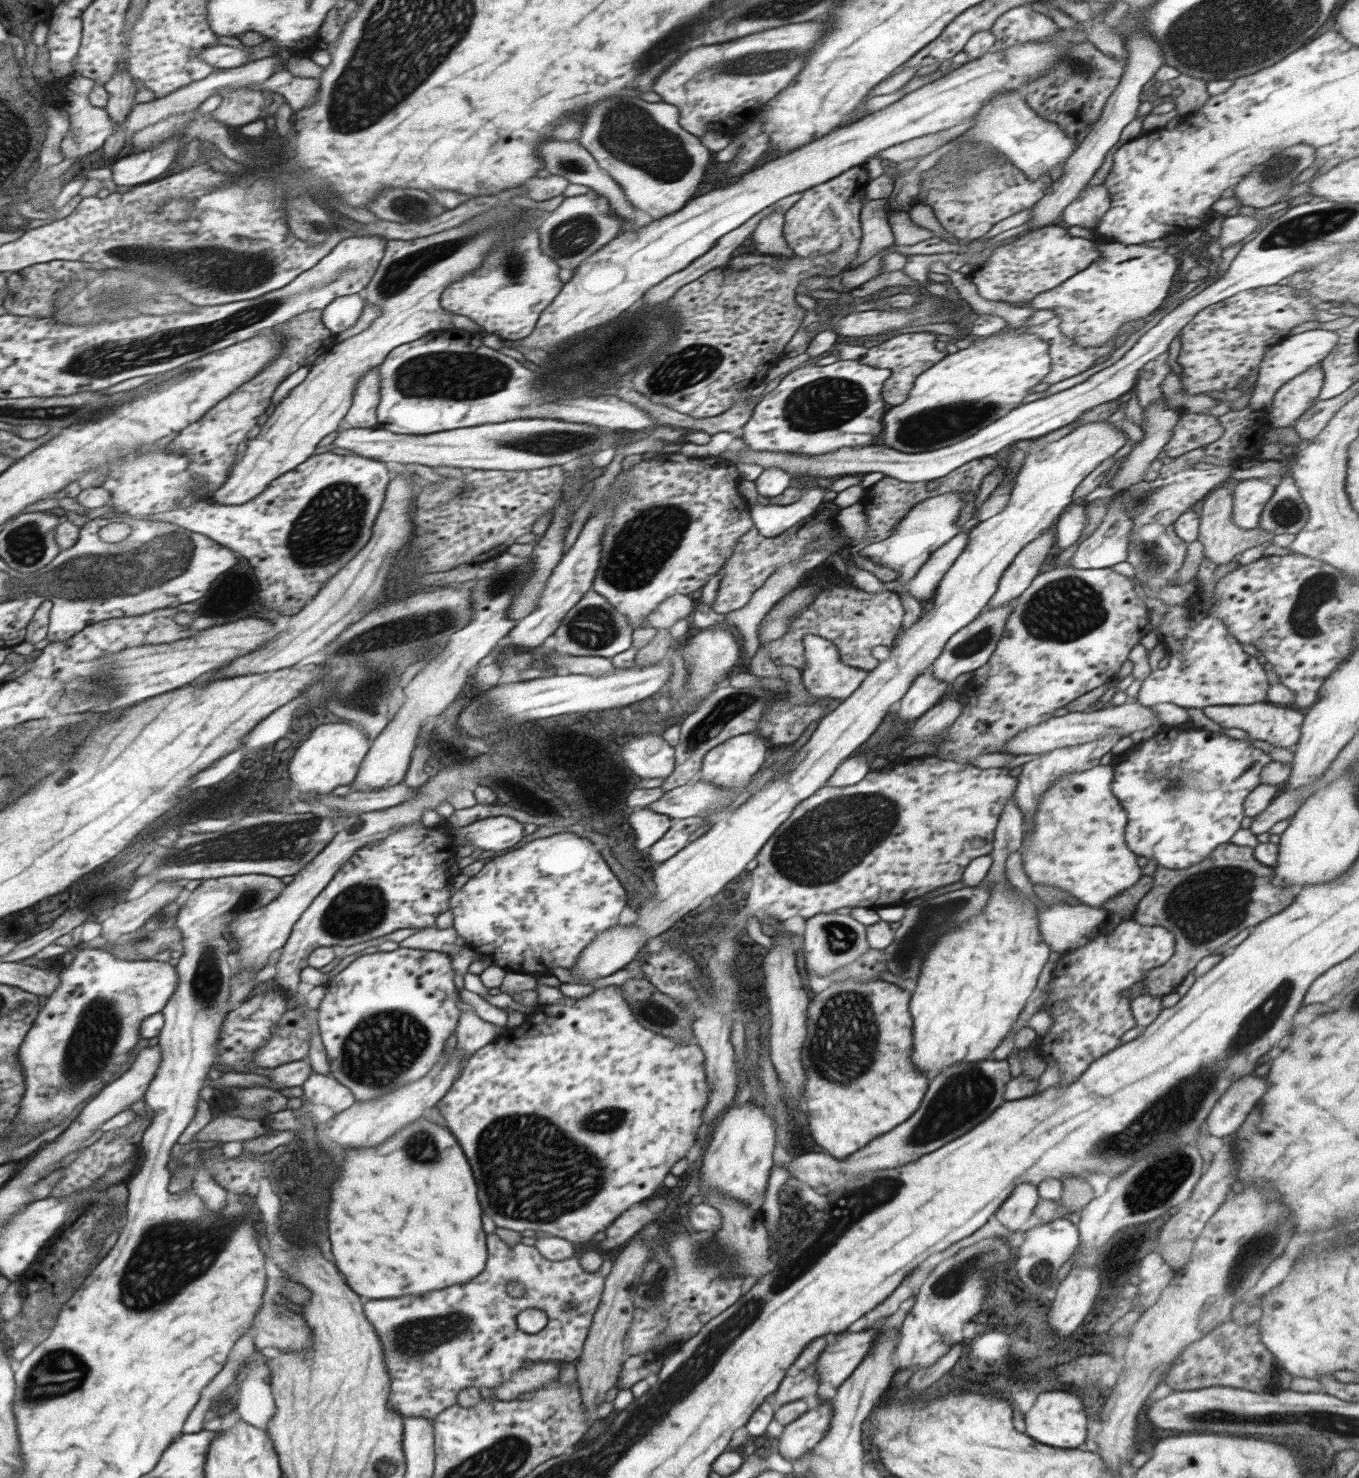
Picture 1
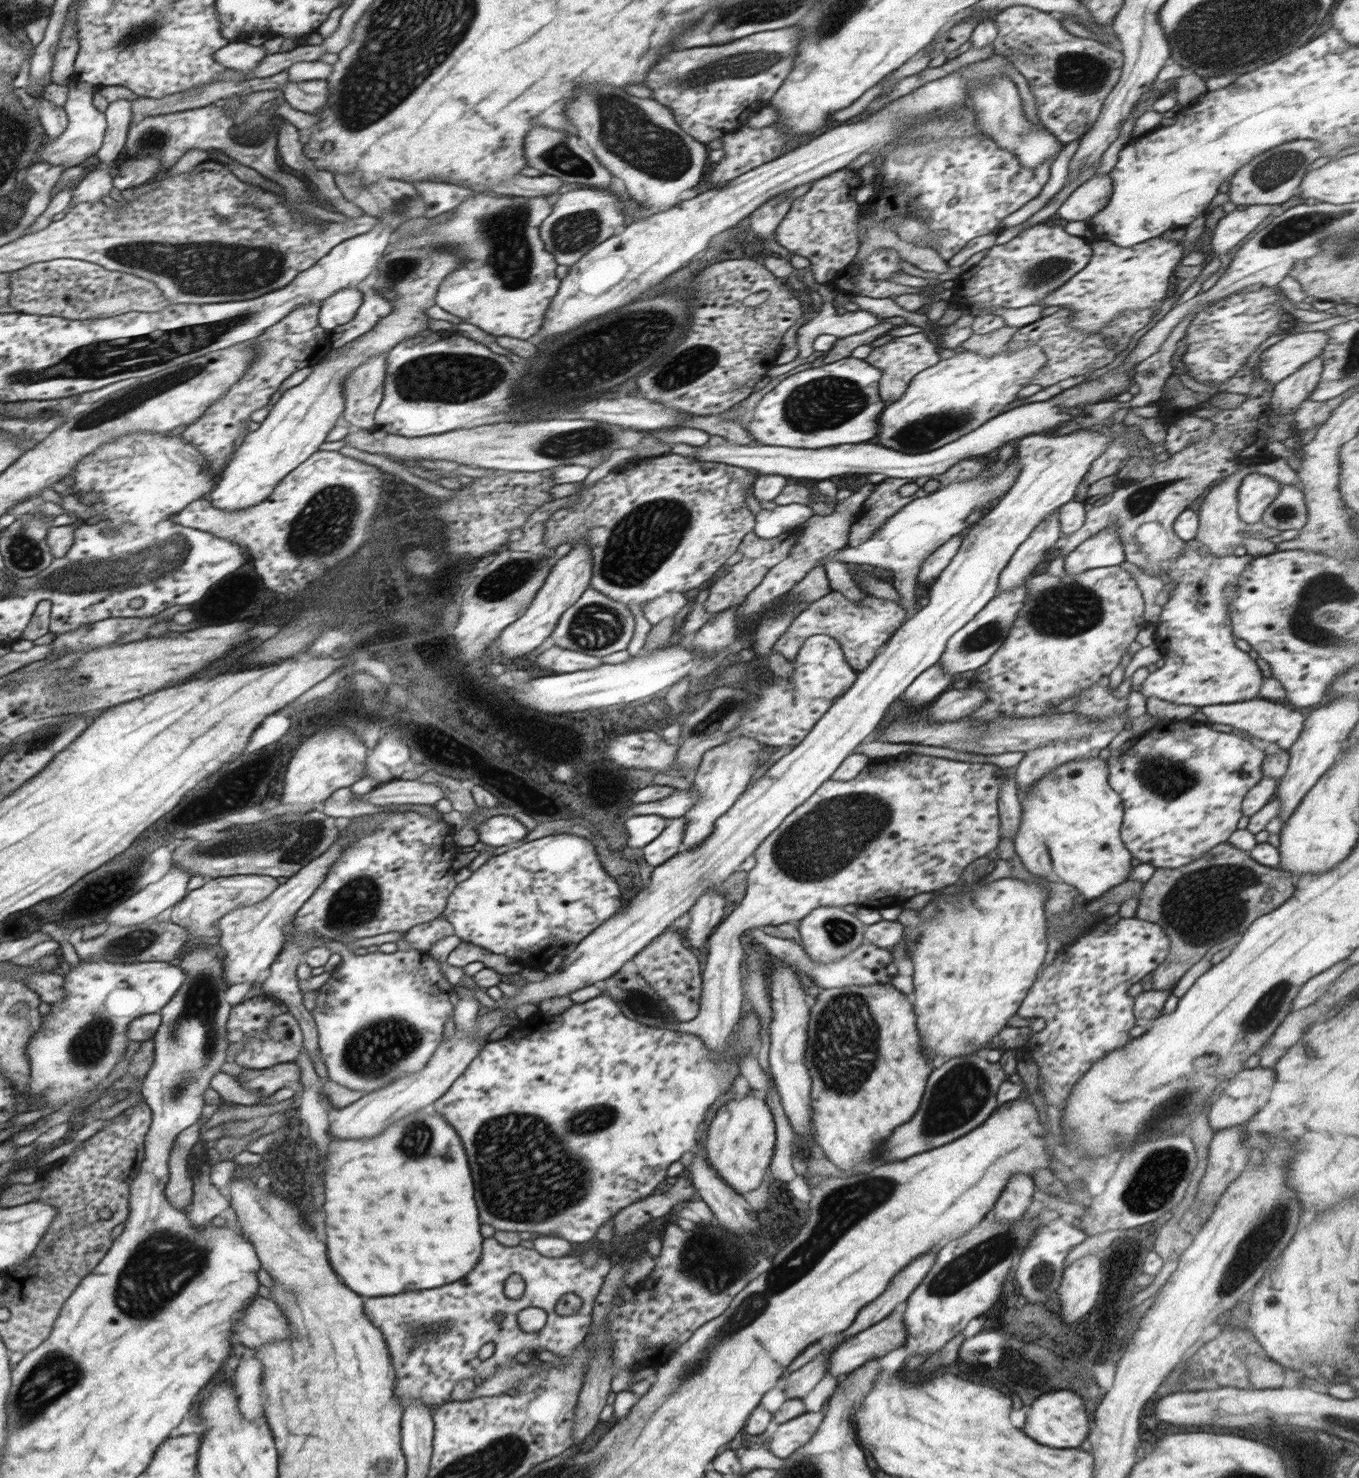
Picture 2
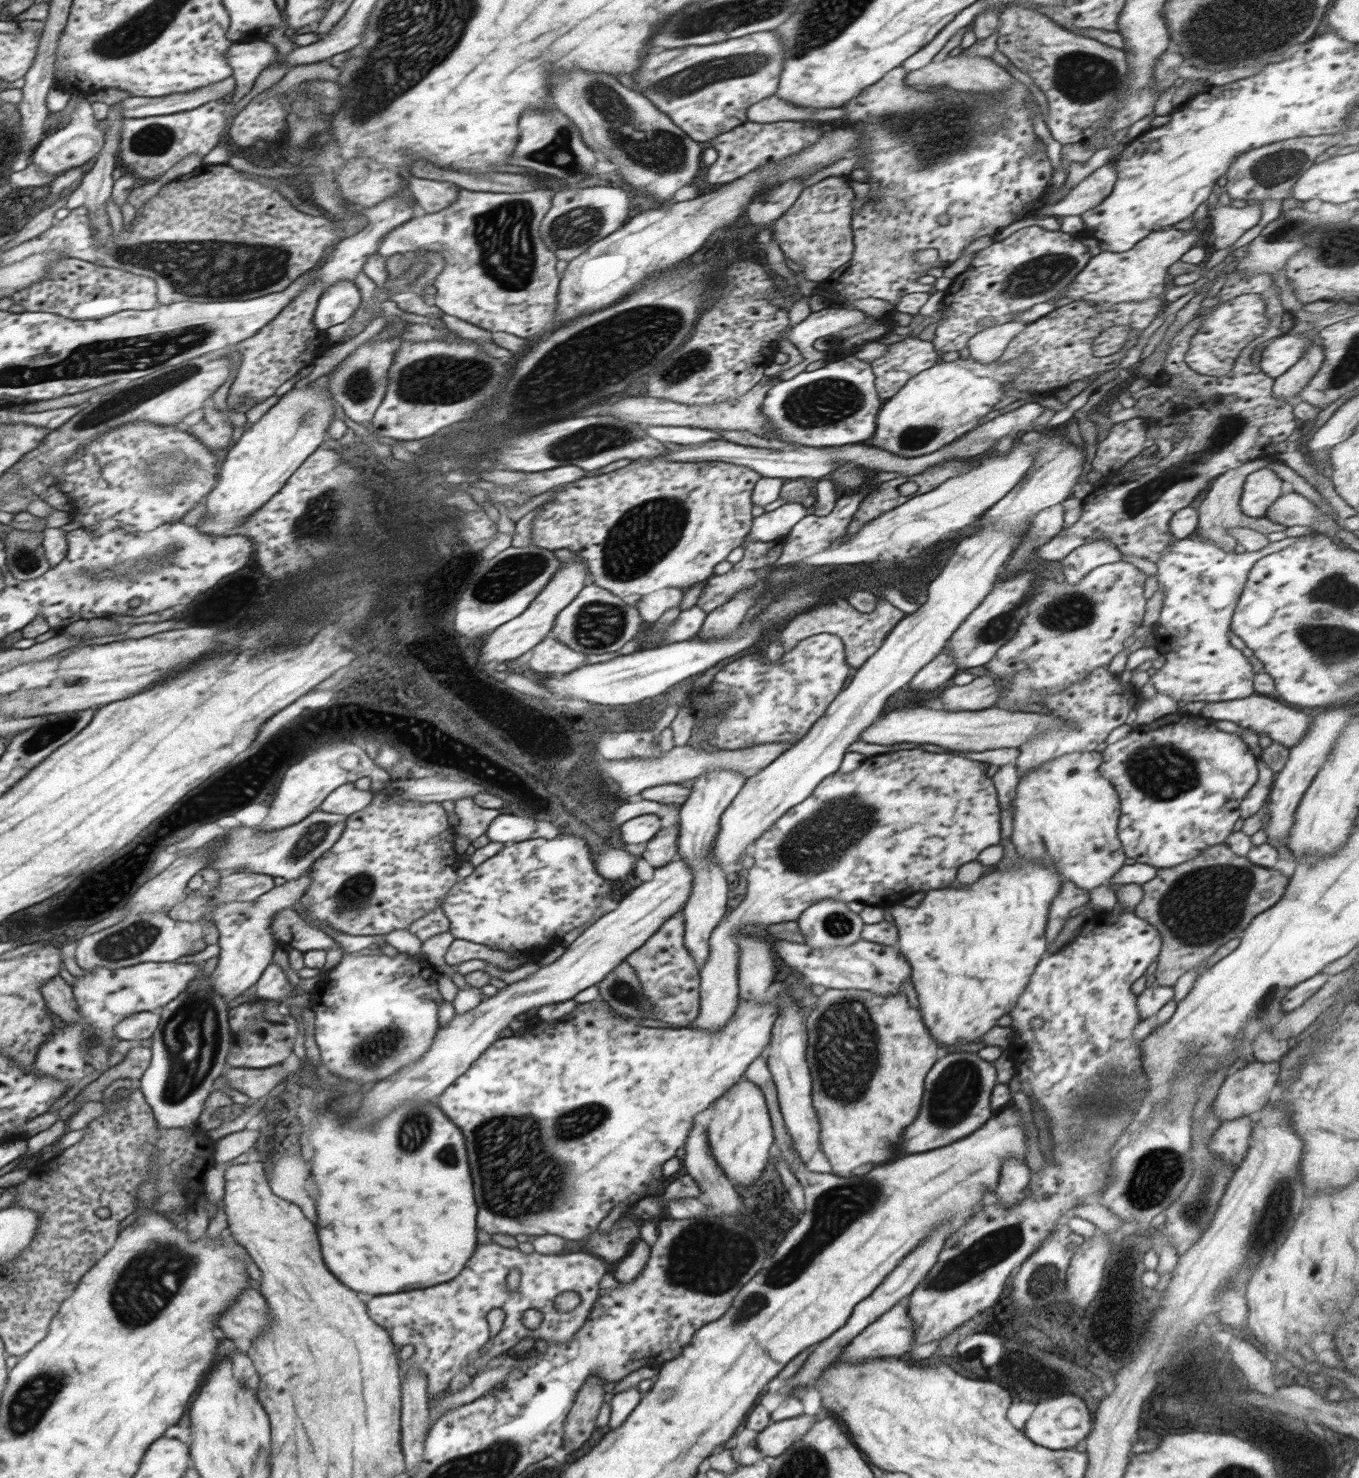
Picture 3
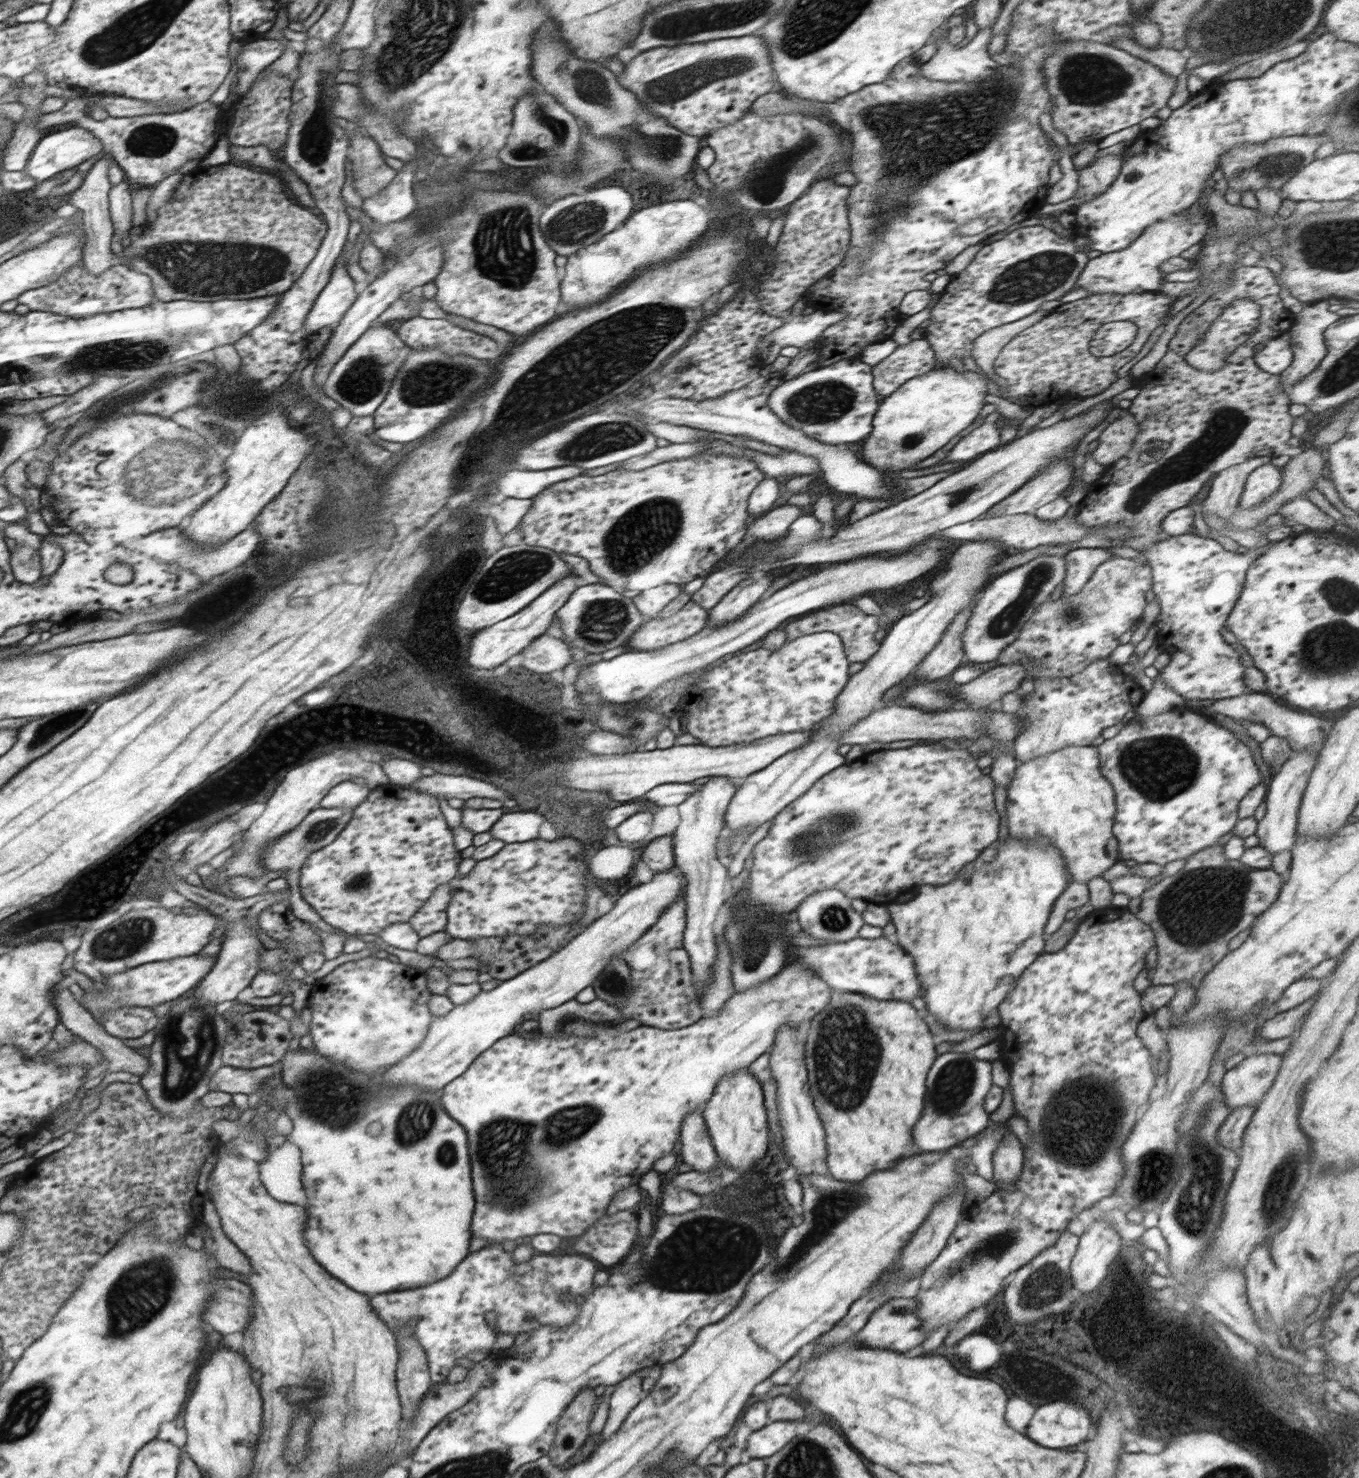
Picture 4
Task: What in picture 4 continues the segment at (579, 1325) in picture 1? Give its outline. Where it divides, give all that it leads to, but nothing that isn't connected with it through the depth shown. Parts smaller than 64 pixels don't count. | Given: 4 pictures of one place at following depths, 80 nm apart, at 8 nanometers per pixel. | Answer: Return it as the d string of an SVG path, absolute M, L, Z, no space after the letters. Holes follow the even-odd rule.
M502 1244L486 1246L477 1252L472 1252L468 1258L464 1258L464 1262L460 1262L460 1266L454 1270L452 1276L434 1282L424 1288L416 1288L416 1290L404 1290L404 1292L388 1292L382 1295L376 1295L370 1298L369 1303L373 1311L383 1320L393 1332L399 1332L401 1328L413 1334L418 1341L418 1345L422 1347L422 1351L426 1352L429 1375L431 1382L438 1384L445 1382L449 1372L458 1364L460 1358L466 1358L468 1354L484 1351L487 1355L496 1353L494 1344L496 1344L497 1332L493 1331L484 1314L486 1312L496 1312L498 1318L497 1329L499 1333L510 1334L516 1336L520 1332L528 1333L530 1330L536 1330L541 1324L553 1324L553 1326L568 1326L575 1321L581 1308L574 1302L560 1301L563 1294L570 1293L578 1296L589 1296L594 1290L594 1274L601 1269L600 1264L580 1256L580 1254L572 1254L572 1256L532 1256L532 1260L524 1262L524 1264L514 1264L512 1253L505 1252ZM528 1316L534 1318L534 1322L528 1322ZM424 1318L424 1330L418 1330L416 1323Z

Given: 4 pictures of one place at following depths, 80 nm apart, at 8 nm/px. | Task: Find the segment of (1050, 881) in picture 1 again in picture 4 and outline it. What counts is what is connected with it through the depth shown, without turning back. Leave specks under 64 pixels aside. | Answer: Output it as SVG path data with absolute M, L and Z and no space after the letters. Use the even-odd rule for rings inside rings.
M1094 746L1066 747L1032 761L1018 764L1012 782L1007 786L1006 814L1009 836L1023 840L1047 838L1064 857L1070 880L1082 884L1102 877L1114 864L1122 860L1119 844L1112 827L1115 823L1116 800L1114 789L1100 771L1098 749Z

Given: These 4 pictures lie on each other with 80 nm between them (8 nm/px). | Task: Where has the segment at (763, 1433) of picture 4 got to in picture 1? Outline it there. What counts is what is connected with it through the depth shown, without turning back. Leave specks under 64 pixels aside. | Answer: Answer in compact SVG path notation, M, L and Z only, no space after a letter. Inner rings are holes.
M831 1401L806 1411L800 1418L784 1426L782 1434L778 1436L778 1452L788 1460L805 1455L823 1439L823 1436L826 1436L832 1417Z

